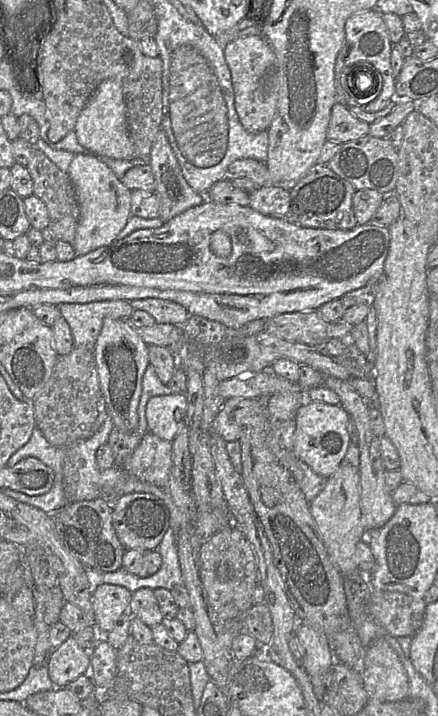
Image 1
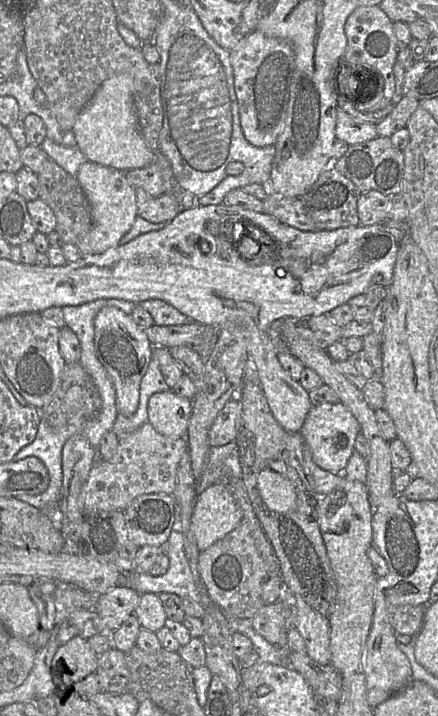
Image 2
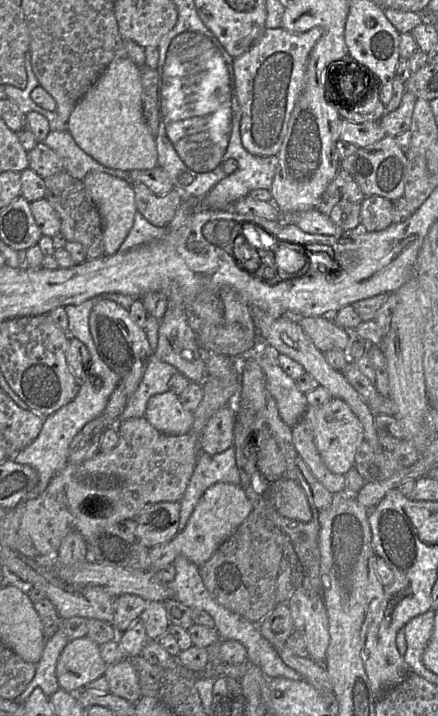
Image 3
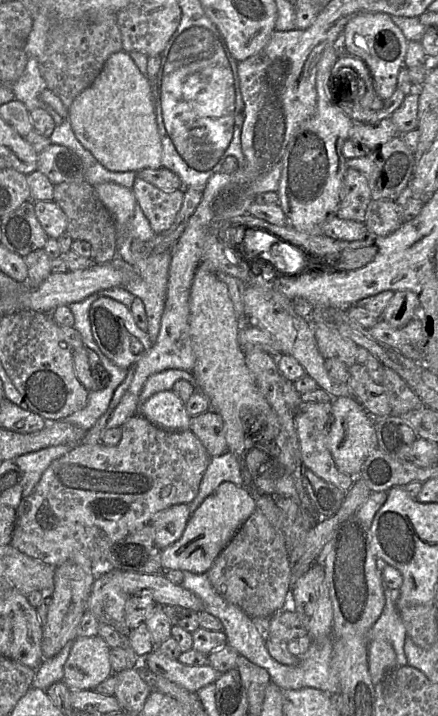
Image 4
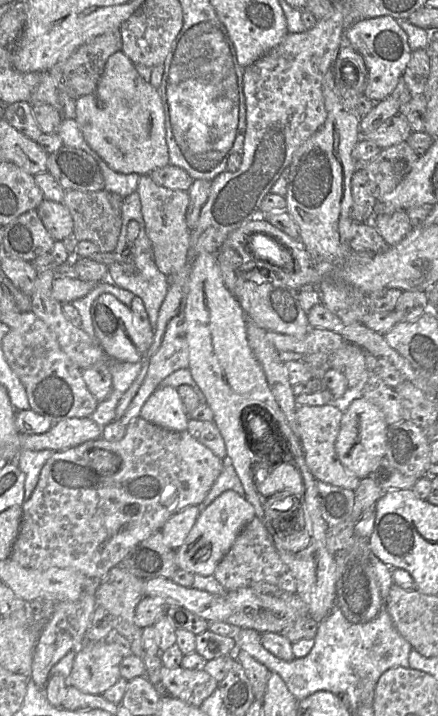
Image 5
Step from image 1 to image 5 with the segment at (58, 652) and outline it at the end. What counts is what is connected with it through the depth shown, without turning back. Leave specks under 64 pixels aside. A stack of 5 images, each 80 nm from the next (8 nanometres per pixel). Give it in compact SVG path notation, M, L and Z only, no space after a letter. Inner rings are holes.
M87 641L76 651L67 684L88 693L102 695L120 678L120 663L124 656L112 643Z

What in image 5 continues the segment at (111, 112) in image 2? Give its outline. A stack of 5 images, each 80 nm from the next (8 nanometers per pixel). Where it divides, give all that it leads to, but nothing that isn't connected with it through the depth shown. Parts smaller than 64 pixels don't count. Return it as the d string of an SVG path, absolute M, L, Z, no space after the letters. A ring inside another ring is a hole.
M122 50L108 58L94 92L76 99L75 120L90 148L116 172L148 175L153 170L169 164L165 114L161 97L157 89L138 74L133 62Z

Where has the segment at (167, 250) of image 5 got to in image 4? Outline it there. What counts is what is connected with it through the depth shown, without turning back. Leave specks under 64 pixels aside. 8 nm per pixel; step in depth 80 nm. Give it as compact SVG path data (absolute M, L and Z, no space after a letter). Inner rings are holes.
M137 177L132 190L153 231L161 234L168 230L182 206L184 188L164 191Z

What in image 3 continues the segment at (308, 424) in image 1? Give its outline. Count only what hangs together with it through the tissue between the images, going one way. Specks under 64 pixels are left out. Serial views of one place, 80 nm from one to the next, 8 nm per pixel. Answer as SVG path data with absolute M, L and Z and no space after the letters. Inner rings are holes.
M332 398L318 407L313 422L313 436L322 461L331 472L345 475L355 466L356 450L364 440L364 432L359 419L346 402Z

